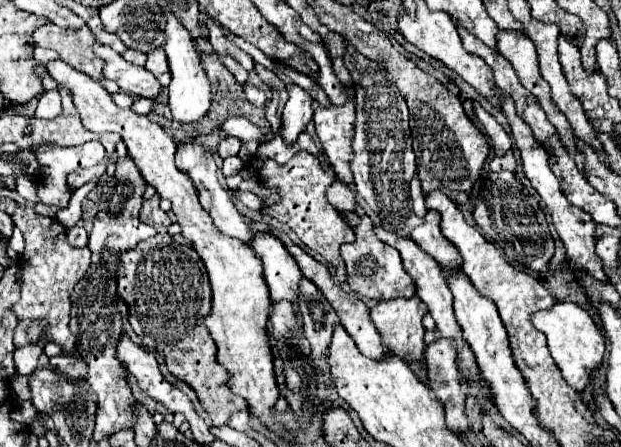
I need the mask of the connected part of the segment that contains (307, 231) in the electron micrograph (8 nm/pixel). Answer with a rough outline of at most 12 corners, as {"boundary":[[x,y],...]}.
{"boundary":[[300,150],[256,166],[280,200],[262,214],[288,224],[344,282],[340,244],[354,230],[326,202],[336,180]]}

